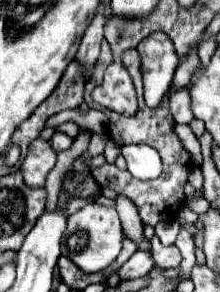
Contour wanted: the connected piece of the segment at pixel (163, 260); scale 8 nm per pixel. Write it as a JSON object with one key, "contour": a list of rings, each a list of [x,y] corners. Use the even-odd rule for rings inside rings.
{"contour":[[[154,236],[150,242],[152,242],[152,258],[158,268],[178,268],[182,258],[176,246],[164,246],[158,236]]]}

